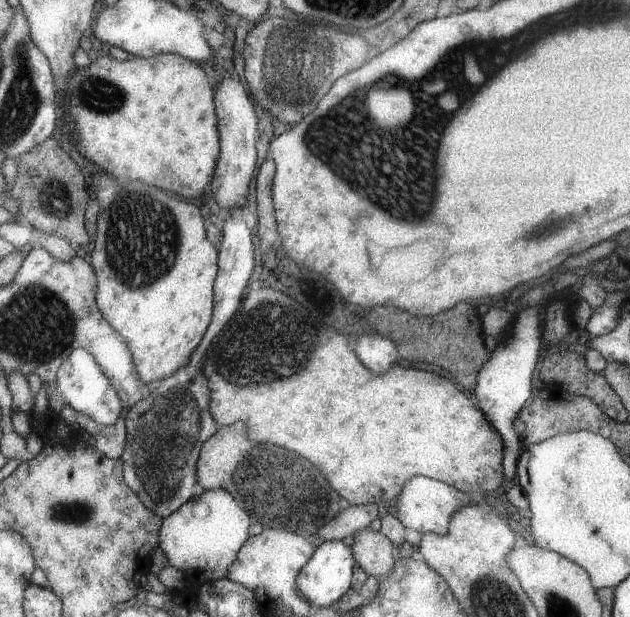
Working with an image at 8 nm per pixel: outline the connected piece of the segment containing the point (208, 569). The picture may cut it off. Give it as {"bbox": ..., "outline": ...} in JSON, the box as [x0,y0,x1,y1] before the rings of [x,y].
{"bbox":[158,489,252,587],"outline":[[[205,489],[197,498],[192,498],[163,520],[158,546],[165,552],[167,564],[184,572],[189,584],[194,587],[225,578],[228,568],[236,561],[249,538],[252,522],[247,512],[228,490]]]}

